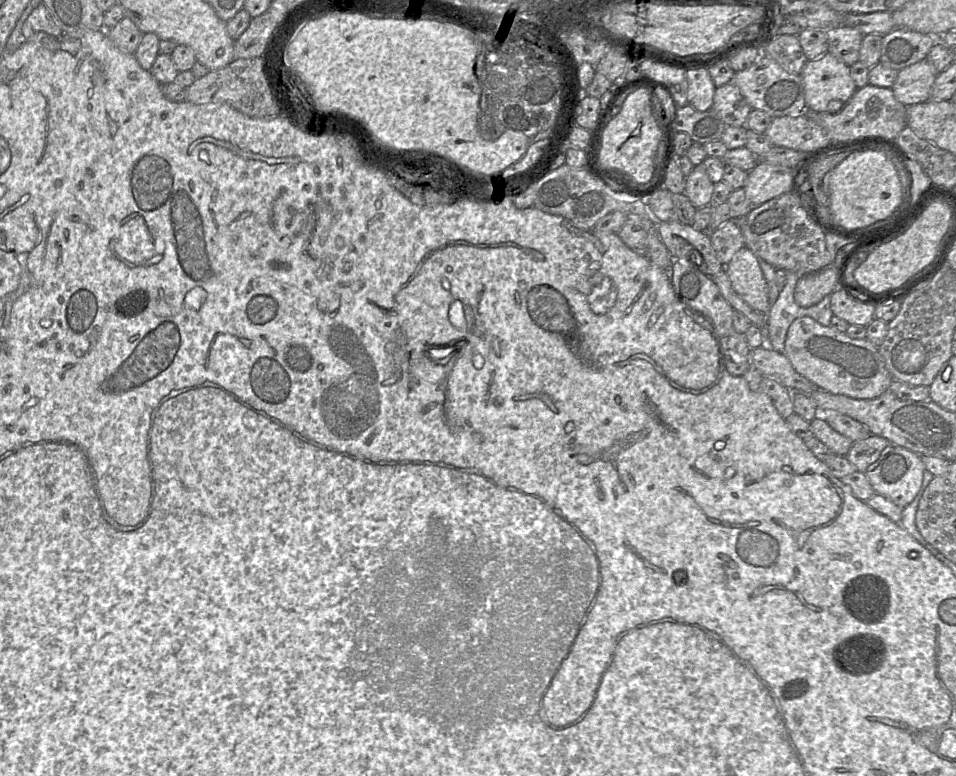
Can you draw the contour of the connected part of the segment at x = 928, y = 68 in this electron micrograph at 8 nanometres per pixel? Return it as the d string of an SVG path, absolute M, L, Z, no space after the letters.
M927 58L899 70L891 87L895 98L905 106L928 101L938 73Z

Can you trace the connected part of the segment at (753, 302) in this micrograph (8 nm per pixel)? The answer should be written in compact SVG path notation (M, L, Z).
M742 247L725 266L734 291L754 310L767 315L770 310L768 287L759 258Z

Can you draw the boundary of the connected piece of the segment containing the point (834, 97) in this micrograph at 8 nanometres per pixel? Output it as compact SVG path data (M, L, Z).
M829 52L808 60L800 76L808 113L838 113L857 90L850 66Z

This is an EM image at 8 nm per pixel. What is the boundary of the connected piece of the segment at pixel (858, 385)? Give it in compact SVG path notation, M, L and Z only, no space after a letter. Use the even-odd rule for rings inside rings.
M803 316L790 324L782 353L799 374L819 389L854 399L874 399L886 392L893 380L878 348L867 338L851 338L845 332Z

